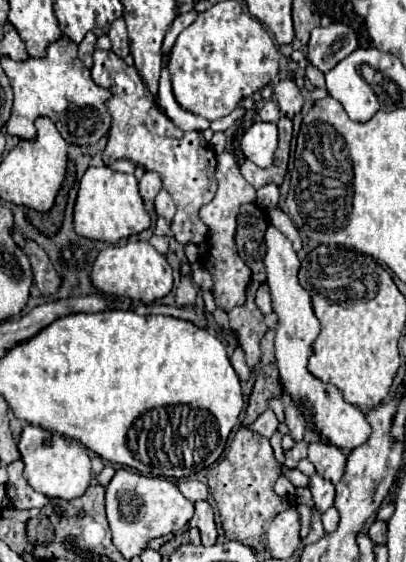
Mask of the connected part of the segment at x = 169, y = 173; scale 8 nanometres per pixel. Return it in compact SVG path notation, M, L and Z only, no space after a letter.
M95 50L91 76L99 86L109 88L113 94L107 100L113 122L107 146L103 150L103 162L111 164L115 158L125 158L133 160L135 166L157 172L161 176L163 188L177 204L177 214L171 224L175 240L181 244L203 244L207 236L207 226L199 218L199 208L211 202L217 192L215 152L211 150L211 146L203 140L201 132L183 132L165 114L161 114L155 106L155 100L151 100L153 94L141 80L135 66L127 66L123 58L119 58L115 52Z

